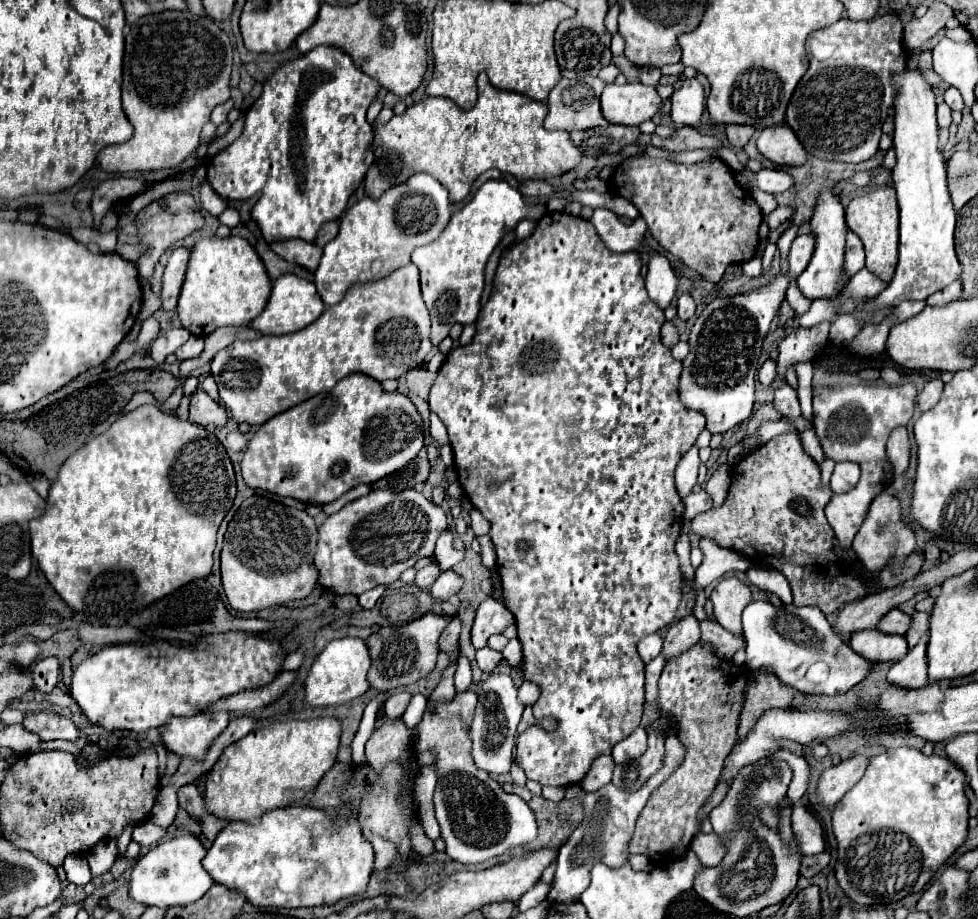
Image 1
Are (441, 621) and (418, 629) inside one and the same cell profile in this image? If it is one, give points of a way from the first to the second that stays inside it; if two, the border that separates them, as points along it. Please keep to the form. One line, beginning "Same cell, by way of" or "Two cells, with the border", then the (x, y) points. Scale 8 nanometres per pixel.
Same cell, by way of (430, 626)

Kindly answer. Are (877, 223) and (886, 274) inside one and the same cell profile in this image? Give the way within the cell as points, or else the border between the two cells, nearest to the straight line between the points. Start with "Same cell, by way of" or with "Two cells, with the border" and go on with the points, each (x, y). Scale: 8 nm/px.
Same cell, by way of (875, 234)

